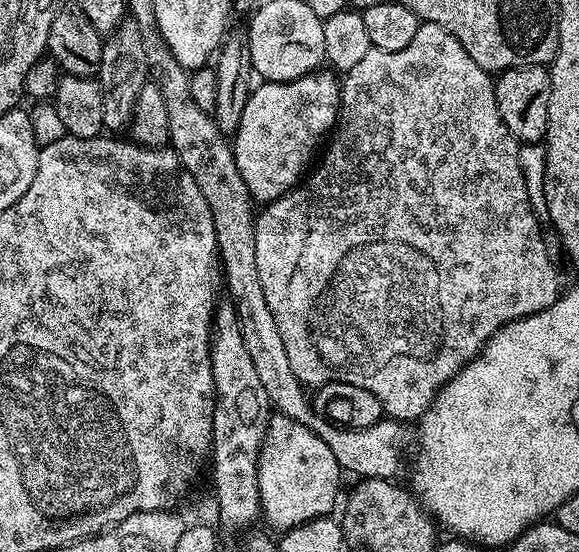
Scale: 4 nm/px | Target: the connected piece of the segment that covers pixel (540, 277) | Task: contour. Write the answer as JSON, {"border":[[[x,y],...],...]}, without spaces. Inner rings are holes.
{"border":[[[426,21],[418,27],[418,31],[414,31],[414,39],[410,39],[410,47],[402,47],[402,51],[394,51],[393,53],[372,48],[370,51],[366,51],[366,56],[363,57],[357,65],[350,67],[350,71],[343,74],[342,84],[340,86],[340,116],[336,118],[336,123],[331,130],[330,140],[327,142],[327,145],[323,150],[323,153],[325,152],[324,158],[321,159],[320,166],[317,167],[316,173],[309,172],[296,188],[289,191],[286,195],[282,195],[277,201],[267,202],[267,204],[261,208],[264,210],[261,211],[260,209],[259,212],[255,214],[255,258],[258,263],[258,274],[262,283],[263,294],[266,295],[266,304],[270,307],[271,314],[274,315],[274,322],[277,324],[278,334],[282,335],[283,346],[286,349],[291,370],[294,371],[294,375],[297,376],[297,379],[303,386],[319,387],[331,381],[354,383],[354,387],[362,387],[366,391],[370,391],[370,395],[374,395],[378,399],[381,410],[383,410],[389,418],[405,423],[412,423],[431,405],[436,397],[436,392],[438,392],[454,374],[460,372],[460,369],[464,365],[470,364],[471,361],[479,355],[480,348],[482,348],[503,325],[511,321],[516,321],[519,317],[534,315],[538,311],[542,311],[546,307],[553,305],[557,297],[561,296],[562,288],[560,289],[560,277],[556,274],[556,265],[552,262],[552,257],[548,254],[547,247],[544,246],[543,235],[540,234],[542,222],[536,218],[534,211],[530,207],[526,179],[522,175],[522,167],[520,166],[521,142],[517,141],[515,135],[508,130],[506,123],[502,119],[502,115],[498,111],[496,86],[493,78],[485,69],[478,67],[478,63],[474,63],[474,59],[470,59],[470,55],[466,55],[466,47],[462,47],[462,43],[458,43],[458,39],[454,39],[454,35],[450,35],[450,31],[446,31],[446,27],[438,27],[434,23]]]}

